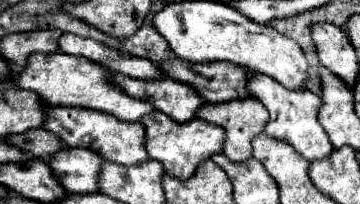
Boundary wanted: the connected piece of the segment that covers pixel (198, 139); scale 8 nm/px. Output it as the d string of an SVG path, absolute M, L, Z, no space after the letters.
M151 111L151 115L147 115L147 119L141 119L139 123L145 127L147 155L151 159L159 161L163 165L165 173L169 173L171 177L177 177L181 181L189 179L201 161L223 151L225 131L219 125L207 123L203 119L195 119L195 123L175 123L171 117L163 115L159 111Z

